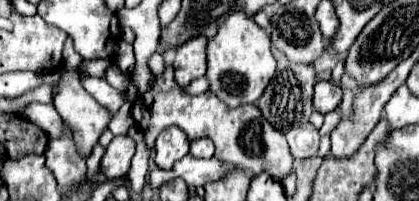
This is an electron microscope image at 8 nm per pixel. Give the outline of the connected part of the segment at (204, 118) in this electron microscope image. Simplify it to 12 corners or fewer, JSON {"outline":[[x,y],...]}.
{"outline":[[174,67],[152,75],[138,123],[148,151],[166,127],[210,137],[246,173],[292,171],[286,137],[256,105],[184,93]]}

